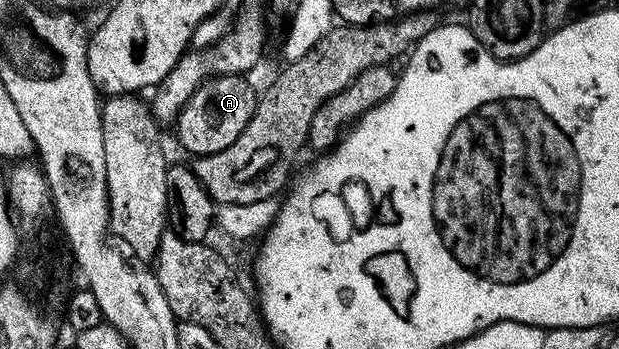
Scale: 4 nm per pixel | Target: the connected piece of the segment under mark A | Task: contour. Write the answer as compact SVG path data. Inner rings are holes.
M223 75L204 81L202 86L188 99L176 118L178 141L194 157L212 155L232 147L236 139L248 127L248 119L258 106L259 90L254 90L242 75Z

